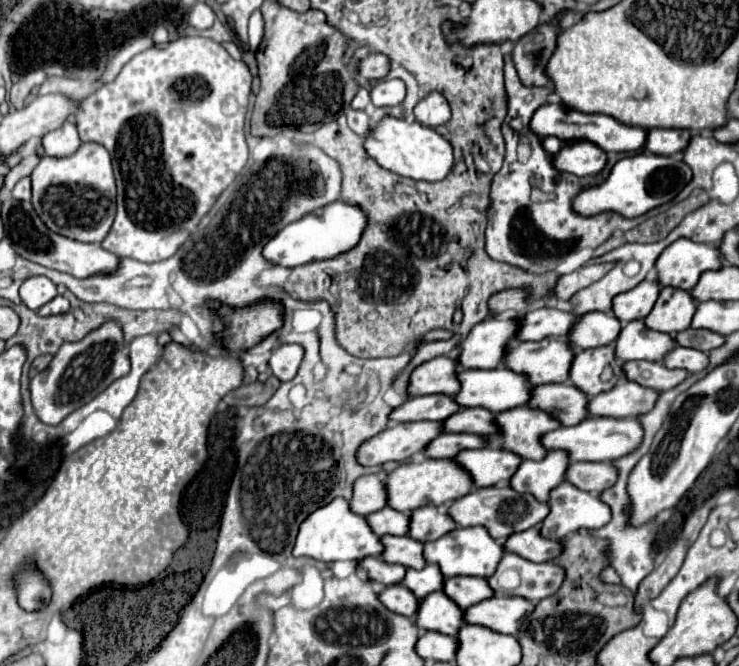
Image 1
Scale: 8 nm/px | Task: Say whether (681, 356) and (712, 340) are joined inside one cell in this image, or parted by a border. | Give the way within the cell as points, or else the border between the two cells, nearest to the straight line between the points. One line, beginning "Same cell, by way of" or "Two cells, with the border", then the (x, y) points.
Two cells, with the border (679, 346), (691, 347), (692, 349), (698, 349), (698, 351), (709, 352)

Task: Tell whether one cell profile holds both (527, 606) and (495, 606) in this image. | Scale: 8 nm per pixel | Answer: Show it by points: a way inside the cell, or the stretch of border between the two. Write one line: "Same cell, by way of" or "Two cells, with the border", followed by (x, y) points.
Same cell, by way of (510, 614)

